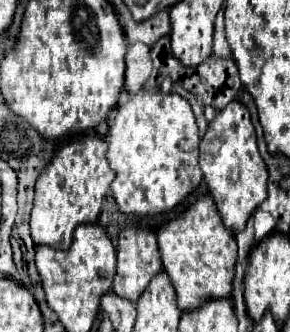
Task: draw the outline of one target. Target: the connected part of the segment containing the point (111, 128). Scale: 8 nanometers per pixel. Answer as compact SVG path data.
M138 91L108 117L108 163L116 173L112 195L120 213L154 217L184 203L202 183L198 165L198 125L190 103L176 95Z

